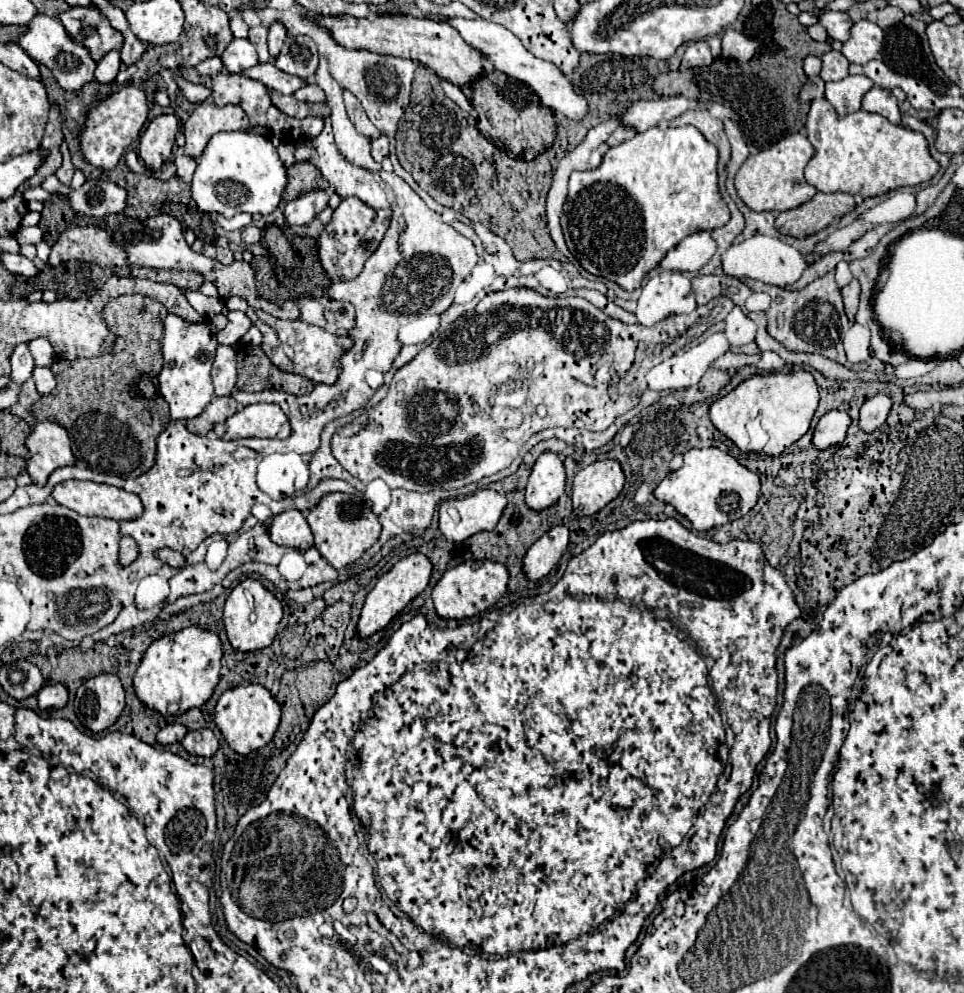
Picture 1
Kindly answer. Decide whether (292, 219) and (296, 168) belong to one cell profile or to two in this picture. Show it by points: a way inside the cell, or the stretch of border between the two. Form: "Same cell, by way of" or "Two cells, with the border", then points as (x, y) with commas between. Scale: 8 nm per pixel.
Two cells, with the border (282, 203), (292, 201), (293, 199), (296, 199), (297, 197), (303, 195), (303, 193), (308, 193), (309, 191), (318, 188), (329, 190)

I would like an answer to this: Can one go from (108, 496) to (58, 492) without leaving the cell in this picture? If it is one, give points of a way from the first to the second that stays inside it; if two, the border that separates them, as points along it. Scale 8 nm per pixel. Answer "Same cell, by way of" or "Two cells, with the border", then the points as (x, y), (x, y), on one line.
Same cell, by way of (77, 493)

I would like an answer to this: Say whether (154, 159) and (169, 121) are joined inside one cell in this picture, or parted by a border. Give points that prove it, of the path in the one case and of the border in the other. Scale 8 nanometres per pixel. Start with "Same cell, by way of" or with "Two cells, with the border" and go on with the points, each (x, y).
Same cell, by way of (154, 155)

